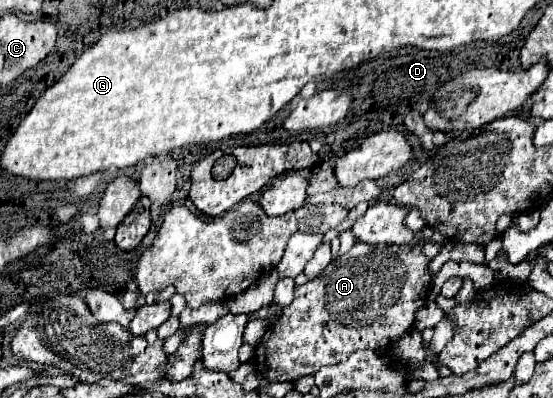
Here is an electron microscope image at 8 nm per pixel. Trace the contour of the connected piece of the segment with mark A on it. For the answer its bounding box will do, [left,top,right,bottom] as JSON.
[255,244,429,382]

